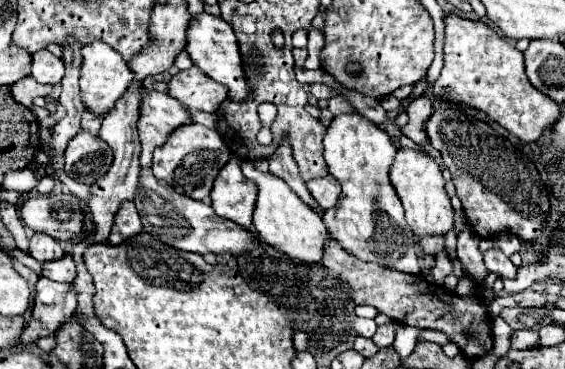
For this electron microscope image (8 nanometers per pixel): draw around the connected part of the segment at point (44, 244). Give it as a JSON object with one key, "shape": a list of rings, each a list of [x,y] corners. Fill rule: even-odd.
{"shape":[[[35,233],[31,237],[31,257],[35,257],[39,263],[55,261],[55,259],[61,259],[63,255],[65,253],[57,239],[53,239],[49,235],[41,235],[41,233]]]}

